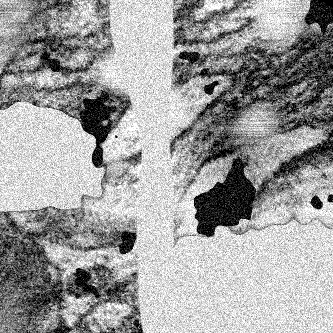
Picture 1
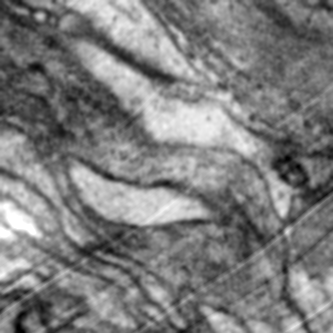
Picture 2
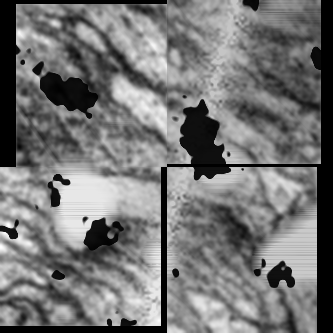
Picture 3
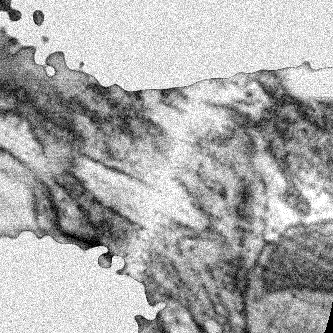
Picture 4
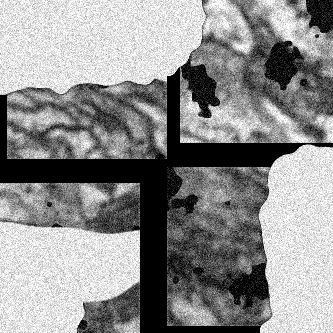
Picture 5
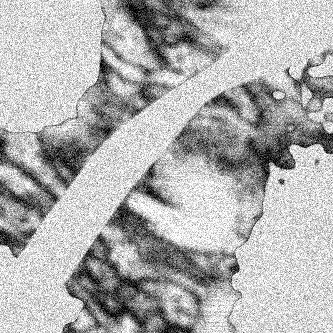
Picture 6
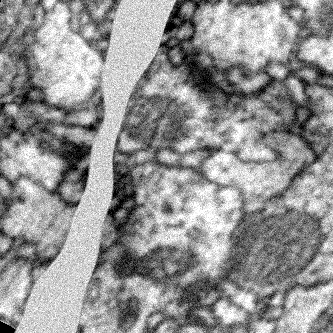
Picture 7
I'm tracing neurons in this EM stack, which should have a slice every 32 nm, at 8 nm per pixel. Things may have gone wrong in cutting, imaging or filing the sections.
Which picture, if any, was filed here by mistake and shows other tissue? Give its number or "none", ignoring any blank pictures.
7

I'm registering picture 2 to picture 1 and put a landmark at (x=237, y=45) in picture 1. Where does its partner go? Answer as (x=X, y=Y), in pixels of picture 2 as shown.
(x=35, y=172)

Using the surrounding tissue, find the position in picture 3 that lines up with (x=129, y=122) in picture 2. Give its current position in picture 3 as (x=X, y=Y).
(x=144, y=135)

